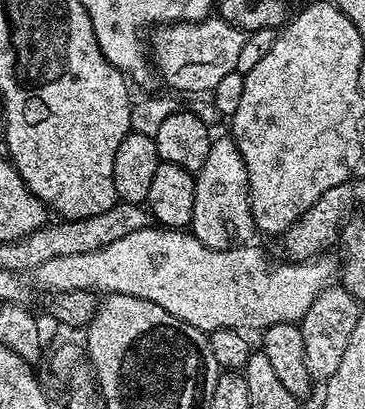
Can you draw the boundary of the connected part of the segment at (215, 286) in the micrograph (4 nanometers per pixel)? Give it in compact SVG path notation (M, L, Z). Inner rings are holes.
M148 224L141 230L131 232L123 239L100 247L98 250L83 252L81 255L55 256L35 267L31 271L31 277L39 289L49 290L45 292L53 294L72 290L90 290L100 292L102 295L139 296L143 300L151 300L151 304L159 304L159 308L167 308L171 316L179 316L179 320L206 332L214 330L264 332L271 324L300 323L307 308L311 308L317 297L329 289L331 283L338 277L338 259L318 256L308 260L276 262L255 245L243 245L233 250L212 250L200 243L193 233L186 232L184 229L158 228L156 225Z

